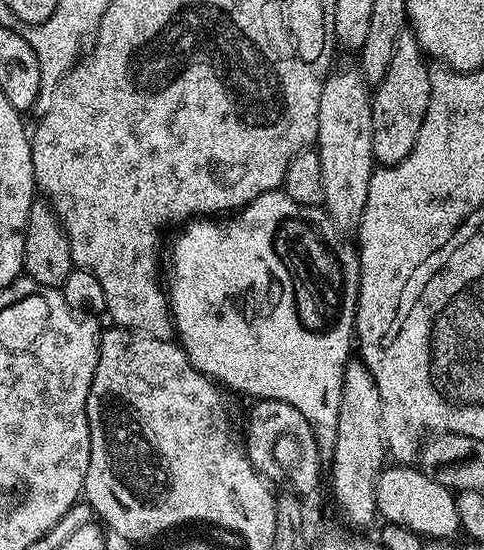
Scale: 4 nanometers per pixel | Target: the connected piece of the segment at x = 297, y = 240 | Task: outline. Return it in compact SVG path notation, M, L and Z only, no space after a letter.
M282 189L270 190L257 196L242 210L230 215L231 222L219 220L191 220L182 227L171 246L171 279L166 279L165 289L171 303L171 321L177 341L189 360L202 374L220 383L228 382L235 390L248 394L251 400L277 400L297 408L315 433L319 454L324 460L333 456L337 440L337 412L343 391L343 370L353 354L355 338L355 312L359 304L359 256L354 245L343 242L344 235L338 226L327 217L326 209L297 204Z

